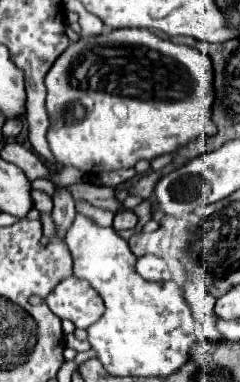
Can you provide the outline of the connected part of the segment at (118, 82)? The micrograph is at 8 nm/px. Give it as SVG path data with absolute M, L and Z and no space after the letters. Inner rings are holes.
M126 28L126 30L110 30L110 32L104 32L104 34L98 34L98 36L82 36L78 42L72 42L54 62L54 66L46 74L46 90L48 90L46 112L48 112L48 118L50 118L50 128L48 128L46 140L48 140L50 152L52 152L52 156L58 164L74 166L87 175L98 175L104 170L132 168L140 158L152 160L156 156L176 152L180 146L184 146L186 142L190 142L198 136L216 134L216 126L214 126L212 114L210 114L210 108L212 108L212 62L210 62L210 58L204 52L200 52L198 48L176 44L172 40L156 36L150 30Z

